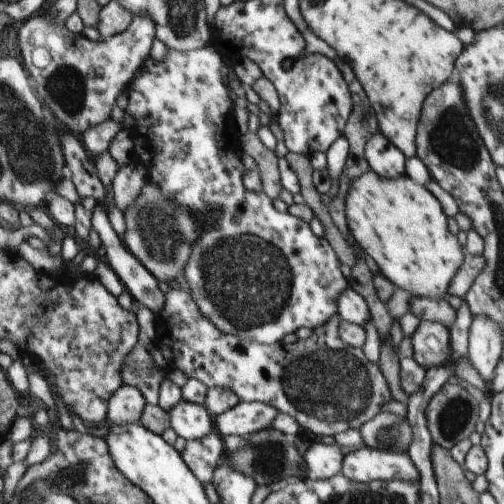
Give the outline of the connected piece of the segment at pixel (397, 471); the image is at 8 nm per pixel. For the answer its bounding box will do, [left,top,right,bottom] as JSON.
[342,446,420,486]

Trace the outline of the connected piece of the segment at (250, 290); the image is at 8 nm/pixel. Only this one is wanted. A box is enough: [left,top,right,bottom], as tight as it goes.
[126,44,349,345]

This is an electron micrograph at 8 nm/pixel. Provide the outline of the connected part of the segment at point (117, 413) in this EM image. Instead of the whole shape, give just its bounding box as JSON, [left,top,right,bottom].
[107,385,145,424]

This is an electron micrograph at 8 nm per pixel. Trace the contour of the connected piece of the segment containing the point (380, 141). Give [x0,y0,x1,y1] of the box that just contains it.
[364,131,406,178]

